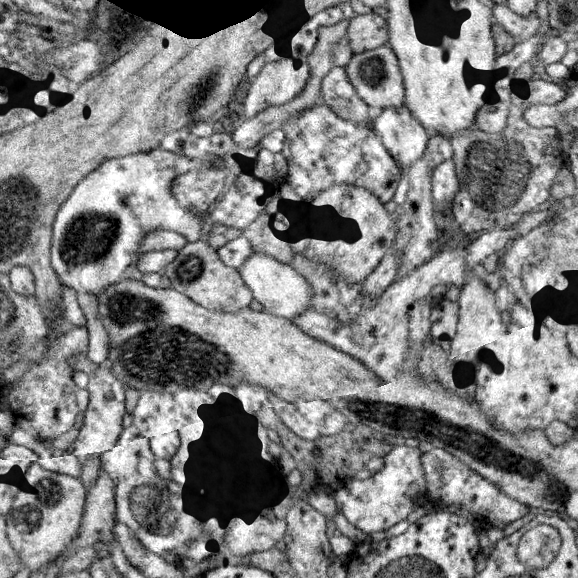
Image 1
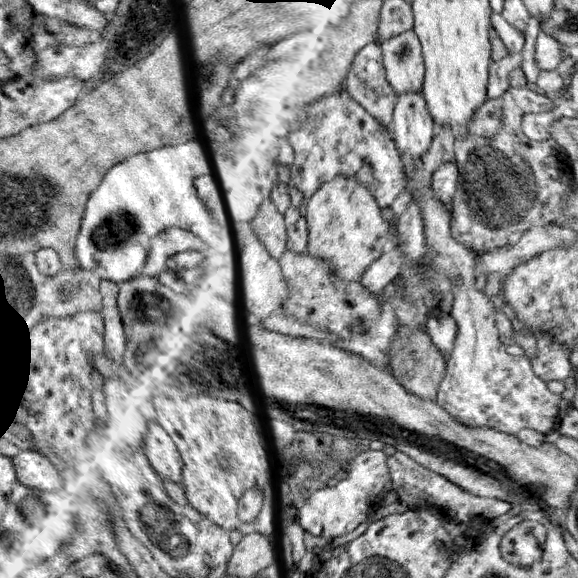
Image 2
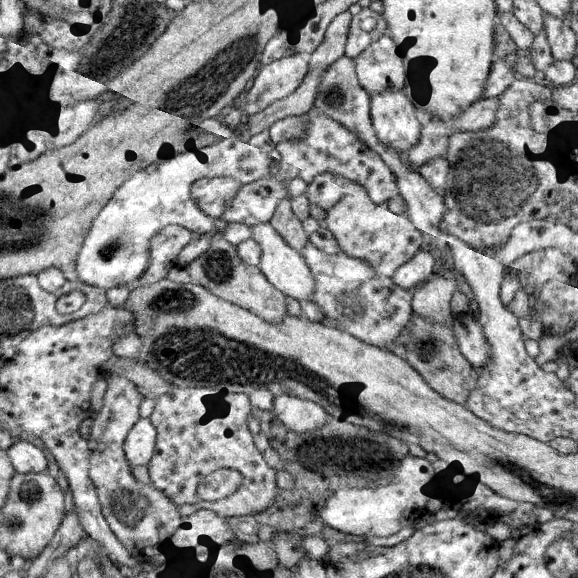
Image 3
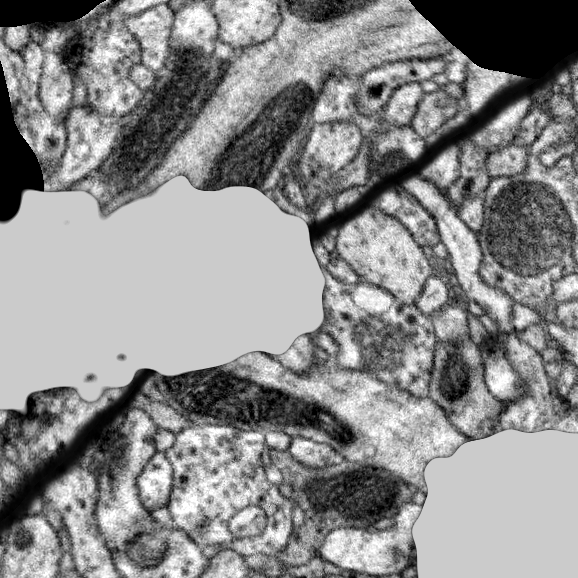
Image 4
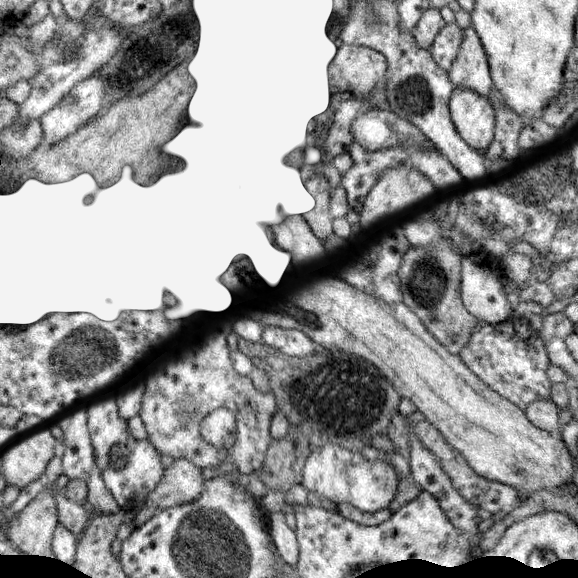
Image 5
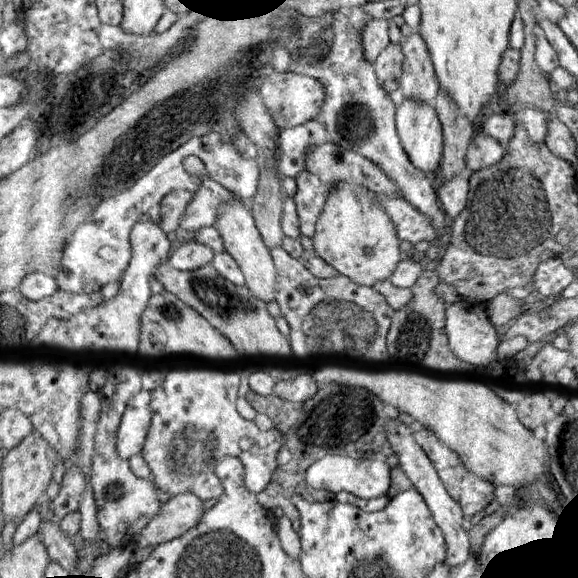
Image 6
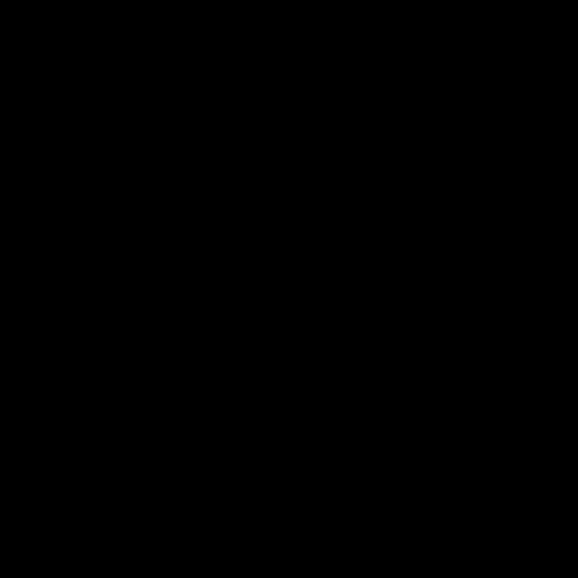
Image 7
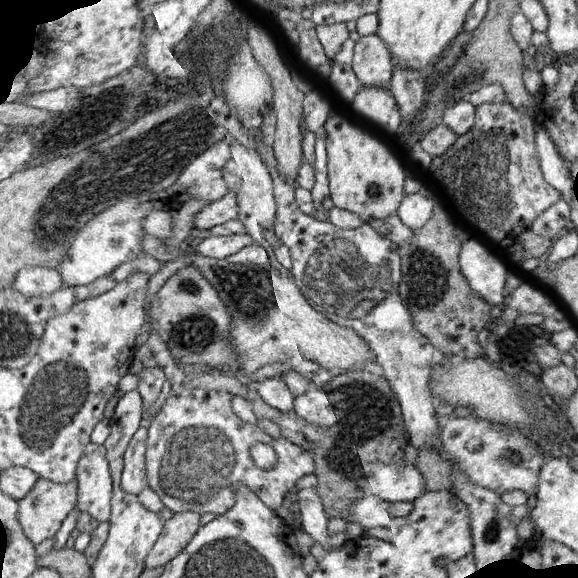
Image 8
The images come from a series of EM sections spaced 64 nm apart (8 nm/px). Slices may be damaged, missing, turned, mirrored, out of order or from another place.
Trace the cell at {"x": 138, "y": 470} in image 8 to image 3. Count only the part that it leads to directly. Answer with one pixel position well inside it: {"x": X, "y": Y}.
{"x": 141, "y": 444}

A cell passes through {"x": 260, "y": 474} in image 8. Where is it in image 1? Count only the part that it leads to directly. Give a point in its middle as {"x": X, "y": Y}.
{"x": 162, "y": 417}

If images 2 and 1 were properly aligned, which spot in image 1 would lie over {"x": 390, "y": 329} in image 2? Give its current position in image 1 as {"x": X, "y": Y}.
{"x": 394, "y": 325}

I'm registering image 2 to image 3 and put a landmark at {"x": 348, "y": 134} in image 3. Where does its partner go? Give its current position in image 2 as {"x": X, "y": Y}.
{"x": 371, "y": 126}

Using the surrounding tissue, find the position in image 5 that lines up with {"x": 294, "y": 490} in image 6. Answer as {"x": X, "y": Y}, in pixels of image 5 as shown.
{"x": 291, "y": 483}

